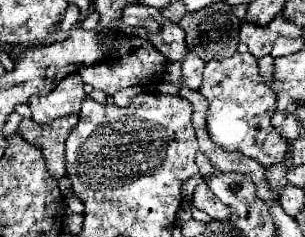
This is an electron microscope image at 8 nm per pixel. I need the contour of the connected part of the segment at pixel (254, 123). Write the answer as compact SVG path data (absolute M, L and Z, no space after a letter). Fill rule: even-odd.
M236 53L224 61L210 61L204 67L200 93L208 101L206 131L216 145L220 145L224 151L240 151L246 157L256 159L262 167L272 167L284 159L288 143L272 125L272 115L276 113L276 95L264 83L254 55Z

